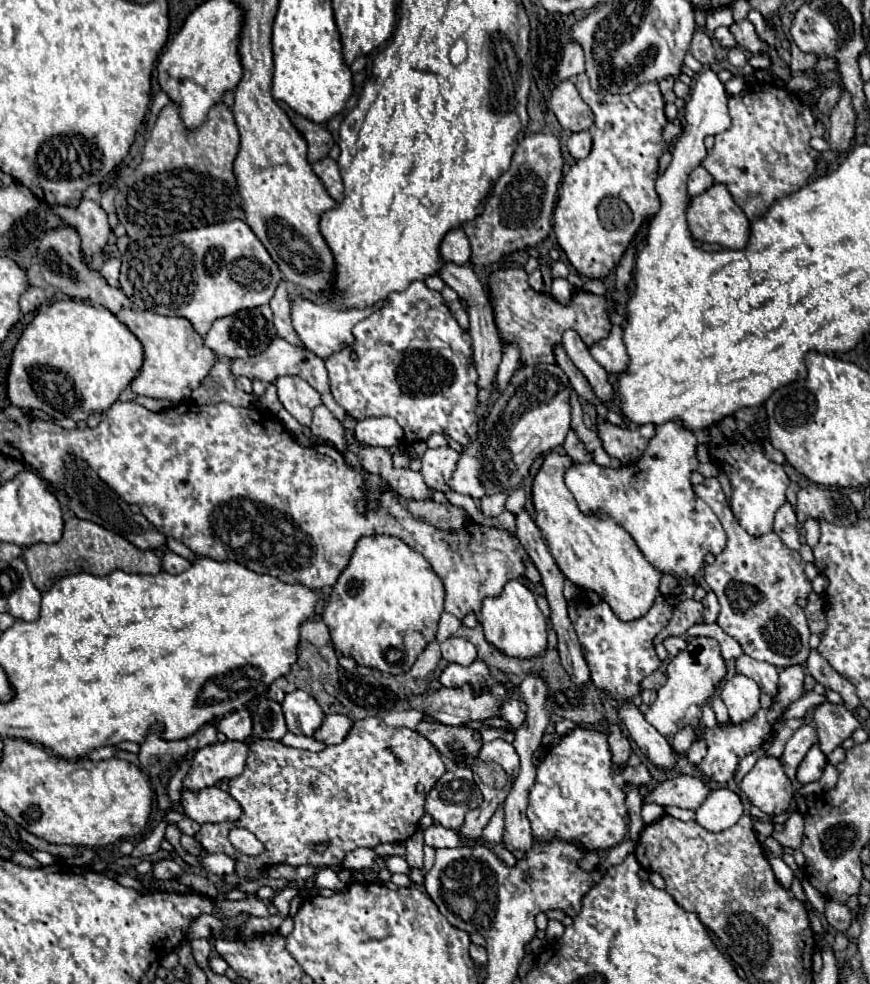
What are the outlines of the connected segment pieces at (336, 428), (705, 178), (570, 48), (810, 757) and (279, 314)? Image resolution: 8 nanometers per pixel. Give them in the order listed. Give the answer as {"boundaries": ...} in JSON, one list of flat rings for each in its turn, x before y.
{"boundaries":[[[323,404,313,410,313,422,311,422,309,428,319,438,321,444,335,446,339,452,345,448,343,426,341,426,339,420,333,418,333,414]],[[697,166,697,168,689,174,689,180,687,180,687,192,689,192,689,196,701,194,701,192,705,192,709,186,713,186,711,174,709,174,705,168]],[[569,42,565,46,565,52,563,52,563,60,559,64,559,80,569,80,569,78,575,78,577,74,581,74,585,68,585,58,583,58,583,52,581,48,575,44,575,42]],[[819,744,817,746,811,746,809,752,807,752,807,756,805,756,805,760,799,764,797,780,801,784,809,784,809,782,819,780,825,766,827,766,827,756,821,752]],[[281,282,275,290,275,296,269,302,273,314,275,314,275,330,279,338,285,338,285,342,293,342,293,346,301,346,301,340,297,338,297,332,291,326,291,302,287,284]]]}

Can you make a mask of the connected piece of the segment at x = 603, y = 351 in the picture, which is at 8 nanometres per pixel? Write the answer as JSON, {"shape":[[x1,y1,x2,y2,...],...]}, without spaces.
{"shape":[[611,326,609,334,599,342,589,346,591,356,611,374,619,374,627,368,629,356,625,352,625,344,621,340,621,326]]}

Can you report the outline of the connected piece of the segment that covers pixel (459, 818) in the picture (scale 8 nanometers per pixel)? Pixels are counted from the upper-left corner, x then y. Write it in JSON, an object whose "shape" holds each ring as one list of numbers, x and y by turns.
{"shape":[[467,766,447,770,427,794,425,810,445,828,457,830,469,810,481,806,483,794,473,786,473,772]]}

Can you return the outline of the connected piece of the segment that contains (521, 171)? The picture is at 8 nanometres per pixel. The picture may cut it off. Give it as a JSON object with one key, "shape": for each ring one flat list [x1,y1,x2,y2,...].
{"shape":[[537,132,525,136,519,142,511,168,495,182,493,194,487,198,483,214,473,222,463,224,463,232,471,244,471,262,475,266,491,266,499,262,503,254,537,246,547,238,553,220,553,206,557,202,561,168,561,146,553,134]]}

